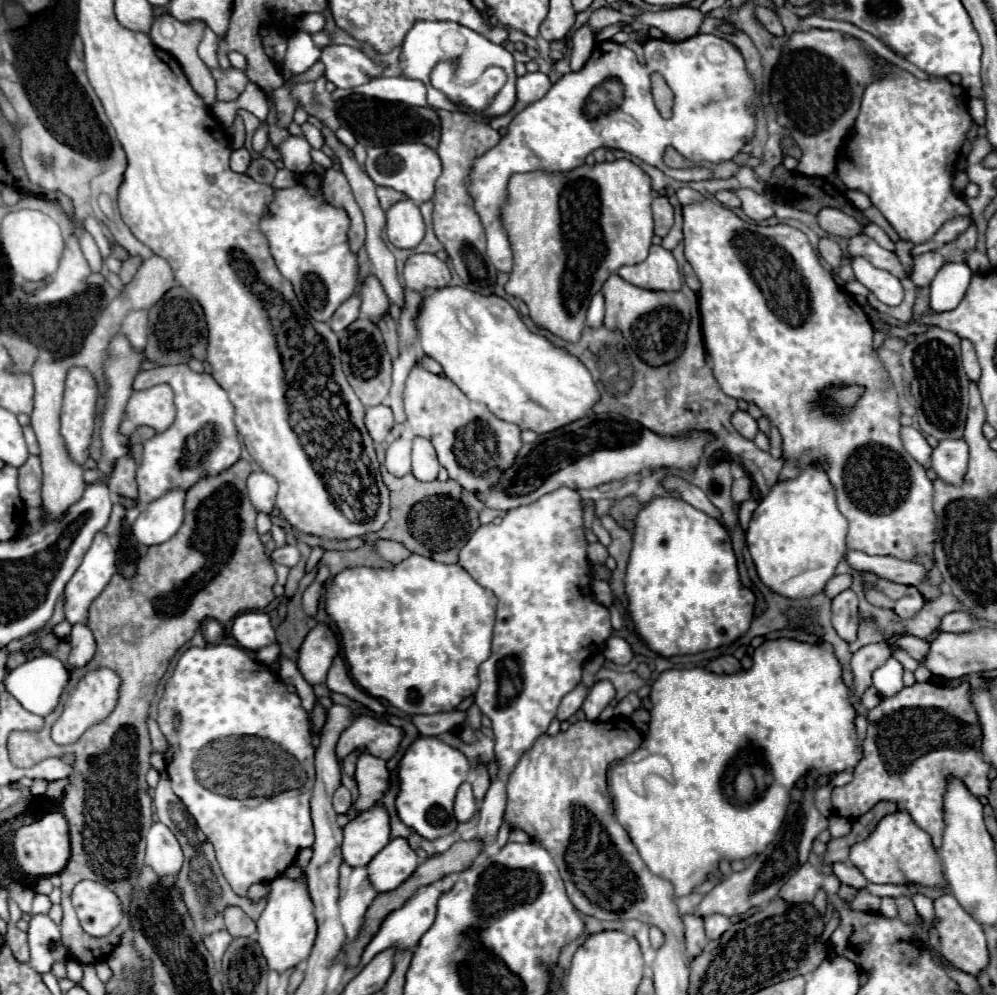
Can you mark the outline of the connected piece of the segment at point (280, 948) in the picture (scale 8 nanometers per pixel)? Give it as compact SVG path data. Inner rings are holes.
M276 878L270 882L268 904L258 918L258 944L264 952L268 968L282 974L290 968L296 968L310 956L312 944L316 940L316 920L314 904L310 900L306 882L294 882L290 878Z

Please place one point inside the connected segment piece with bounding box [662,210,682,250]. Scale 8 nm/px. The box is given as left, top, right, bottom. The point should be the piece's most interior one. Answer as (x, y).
(674, 236)

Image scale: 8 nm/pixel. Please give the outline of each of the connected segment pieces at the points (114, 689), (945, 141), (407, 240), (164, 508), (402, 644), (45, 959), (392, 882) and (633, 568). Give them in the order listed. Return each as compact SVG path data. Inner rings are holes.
M98 668L96 672L86 672L78 686L74 690L70 690L68 702L64 706L62 716L54 722L54 742L56 744L72 744L76 742L90 726L100 724L102 720L106 720L110 716L110 712L116 706L118 700L118 686L120 686L120 678L108 670L108 668Z
M894 66L890 76L880 76L864 90L852 136L842 146L836 166L846 188L868 194L900 240L908 240L914 246L930 242L948 220L958 216L970 218L968 228L956 240L934 250L946 264L966 262L978 240L972 210L952 188L952 164L959 158L970 124L966 90L960 84L952 84L950 94L950 82L918 80Z
M404 198L386 212L386 234L396 248L416 248L424 238L420 208Z
M172 490L150 502L132 526L134 538L144 546L156 546L170 540L184 520L184 490Z
M412 554L410 558L406 558L404 562L392 566L392 568L368 568L368 566L344 568L326 586L324 608L326 608L326 614L330 616L330 620L334 622L336 630L340 634L342 650L344 650L344 656L346 656L346 662L348 662L348 668L350 668L350 674L354 678L354 682L362 690L366 690L370 696L388 700L394 708L402 710L404 714L436 714L436 712L450 712L450 710L454 710L464 698L468 698L468 696L472 696L476 692L476 688L478 688L478 666L490 656L488 636L492 640L496 598L492 598L490 592L486 592L480 584L476 584L472 580L472 576L464 568L460 568L458 564L440 564L440 562L434 562L430 558ZM410 692L416 694L414 700L418 700L418 702L410 702Z
M32 914L28 928L28 944L30 944L30 966L38 972L50 972L50 966L56 960L66 962L68 952L62 946L60 926L54 924L46 914Z
M404 838L390 840L366 866L368 880L374 890L390 892L396 890L416 870L418 856Z
M670 496L648 502L636 518L626 570L626 598L636 630L646 638L648 648L664 658L698 654L734 642L746 634L756 602L754 594L740 584L736 556L726 528L716 518Z

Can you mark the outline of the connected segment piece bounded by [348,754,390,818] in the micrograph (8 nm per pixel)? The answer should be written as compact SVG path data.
M360 754L358 762L356 762L356 774L354 774L356 782L358 782L358 790L360 790L360 798L358 802L350 808L348 816L354 818L360 812L372 808L376 804L378 798L382 798L382 794L388 790L388 770L386 770L386 762L372 756L372 754Z

